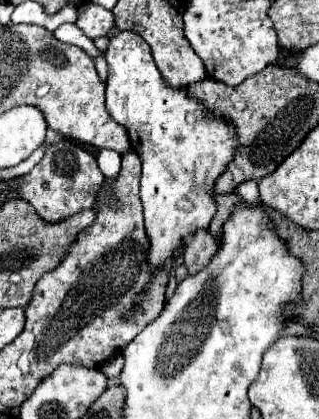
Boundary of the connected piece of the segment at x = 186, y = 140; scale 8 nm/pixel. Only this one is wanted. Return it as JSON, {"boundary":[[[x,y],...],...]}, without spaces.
{"boundary":[[[117,32],[109,38],[109,46],[105,50],[105,60],[109,66],[107,72],[107,112],[111,118],[131,132],[131,148],[139,154],[143,170],[141,170],[141,202],[145,212],[145,230],[149,236],[149,254],[147,262],[151,270],[163,268],[167,260],[173,258],[175,250],[183,248],[189,238],[195,236],[197,230],[207,230],[211,218],[215,216],[213,204],[213,184],[225,164],[235,156],[237,138],[235,128],[221,118],[209,116],[209,112],[185,96],[185,90],[171,88],[161,80],[161,74],[151,56],[149,44],[133,34],[133,32]]]}

